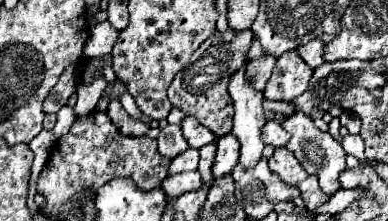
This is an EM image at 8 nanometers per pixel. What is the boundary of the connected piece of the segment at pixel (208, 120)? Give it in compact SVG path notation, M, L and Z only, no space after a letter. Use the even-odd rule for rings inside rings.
M251 30L235 32L215 32L211 38L207 38L205 44L201 44L195 54L191 56L187 68L183 68L169 86L169 100L175 108L179 108L183 114L195 116L205 128L209 128L217 138L231 132L233 126L233 102L227 92L227 84L233 72L241 68L241 62L247 58L249 46L253 40Z

